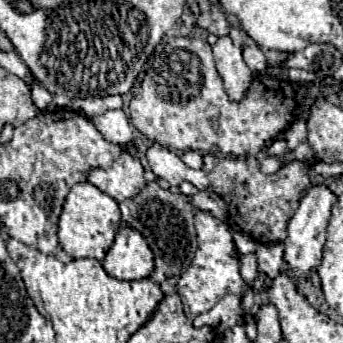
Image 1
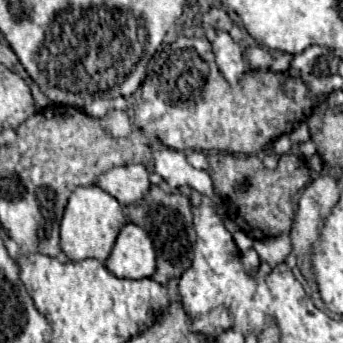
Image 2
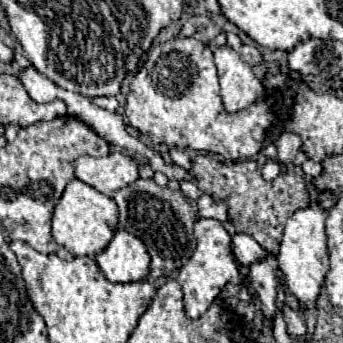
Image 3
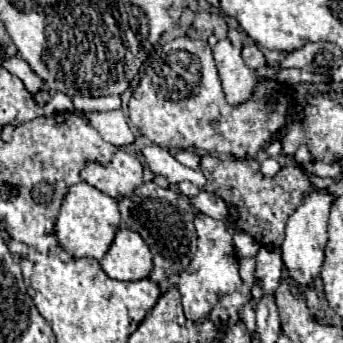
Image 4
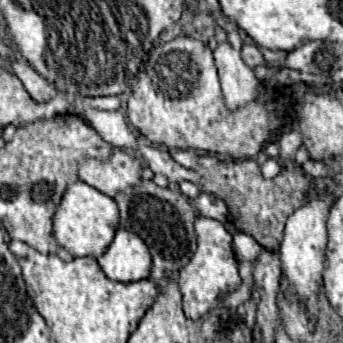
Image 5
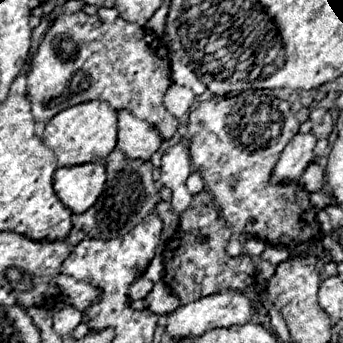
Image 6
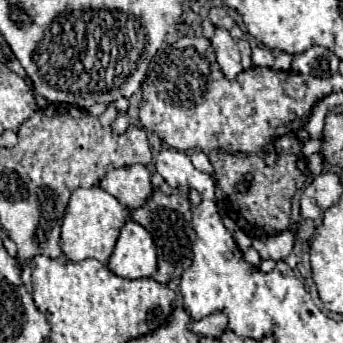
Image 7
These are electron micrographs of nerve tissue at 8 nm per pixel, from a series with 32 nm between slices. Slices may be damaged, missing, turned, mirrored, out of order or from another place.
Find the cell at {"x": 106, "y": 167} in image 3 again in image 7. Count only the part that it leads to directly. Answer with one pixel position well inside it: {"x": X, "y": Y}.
{"x": 131, "y": 186}

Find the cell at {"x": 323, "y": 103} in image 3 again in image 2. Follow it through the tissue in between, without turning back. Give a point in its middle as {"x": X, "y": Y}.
{"x": 341, "y": 142}

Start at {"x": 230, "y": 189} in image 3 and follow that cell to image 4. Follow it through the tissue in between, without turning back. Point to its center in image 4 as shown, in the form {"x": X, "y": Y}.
{"x": 258, "y": 205}

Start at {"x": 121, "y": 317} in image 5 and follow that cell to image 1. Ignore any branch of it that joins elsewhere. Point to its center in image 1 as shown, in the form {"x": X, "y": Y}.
{"x": 94, "y": 316}

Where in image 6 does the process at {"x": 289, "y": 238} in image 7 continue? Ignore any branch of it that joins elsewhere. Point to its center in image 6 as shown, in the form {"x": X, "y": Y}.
{"x": 160, "y": 302}

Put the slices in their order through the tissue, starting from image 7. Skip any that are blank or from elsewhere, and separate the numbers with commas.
7, 2, 6, 1, 4, 5, 3

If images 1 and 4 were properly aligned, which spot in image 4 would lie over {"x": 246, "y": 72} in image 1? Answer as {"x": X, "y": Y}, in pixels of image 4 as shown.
{"x": 246, "y": 72}

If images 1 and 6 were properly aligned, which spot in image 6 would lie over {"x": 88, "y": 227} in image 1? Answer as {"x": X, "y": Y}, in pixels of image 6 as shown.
{"x": 78, "y": 134}

